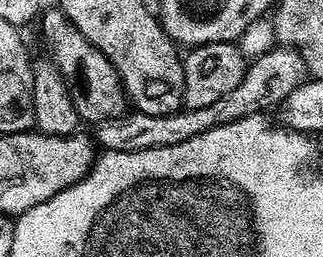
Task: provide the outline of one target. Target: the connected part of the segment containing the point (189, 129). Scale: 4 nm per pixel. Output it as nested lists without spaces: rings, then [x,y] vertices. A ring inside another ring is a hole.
[[[274,47],[267,53],[254,57],[248,62],[245,75],[235,91],[227,91],[223,99],[215,99],[211,107],[185,109],[167,116],[147,115],[131,111],[122,117],[100,124],[96,129],[96,142],[103,145],[108,152],[134,153],[139,150],[157,149],[159,146],[171,146],[183,143],[203,131],[216,125],[238,121],[241,117],[257,115],[264,105],[278,106],[291,91],[305,84],[307,73],[299,67],[299,58],[294,50],[288,47]],[[298,65],[298,69],[297,69]]]

